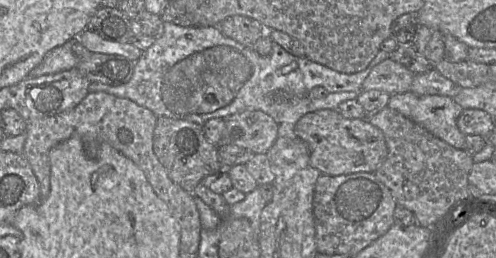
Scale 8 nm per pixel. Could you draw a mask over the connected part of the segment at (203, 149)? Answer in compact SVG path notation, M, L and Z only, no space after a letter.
M157 117L153 151L165 167L170 180L191 194L203 178L225 169L219 162L217 146L206 140L201 125L192 122Z

